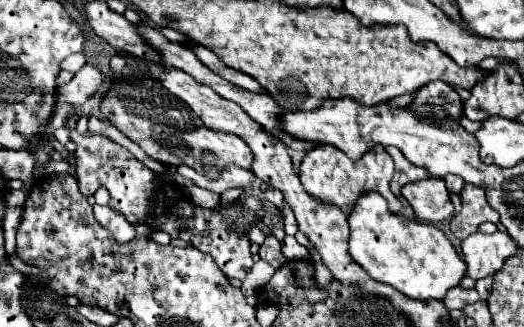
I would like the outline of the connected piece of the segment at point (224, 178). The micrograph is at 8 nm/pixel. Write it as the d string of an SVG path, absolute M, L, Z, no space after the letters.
M180 165L178 173L192 179L194 185L208 189L208 191L214 191L214 193L224 193L226 189L234 189L236 185L242 185L244 189L248 189L248 185L252 185L252 181L254 181L254 173L244 171L242 167L224 167L220 171L218 179L208 179L208 177L192 171L192 167L186 167L186 165Z

